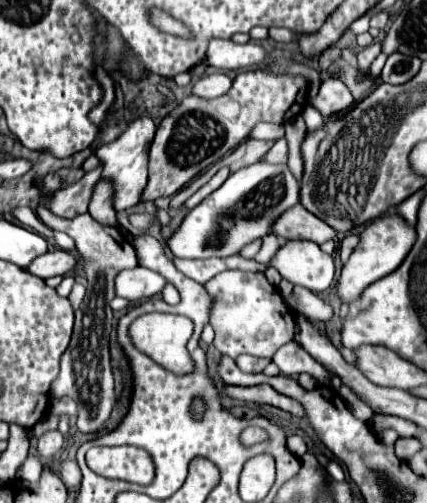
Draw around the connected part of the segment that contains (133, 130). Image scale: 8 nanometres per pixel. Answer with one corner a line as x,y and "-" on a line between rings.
149,115
137,117
115,141
105,143
95,151
95,155
103,163
101,177
105,181
111,181
113,185
113,207
117,213
129,207
135,207
139,203
139,195
147,183
147,155
149,155
149,145
153,141
156,129
157,126

